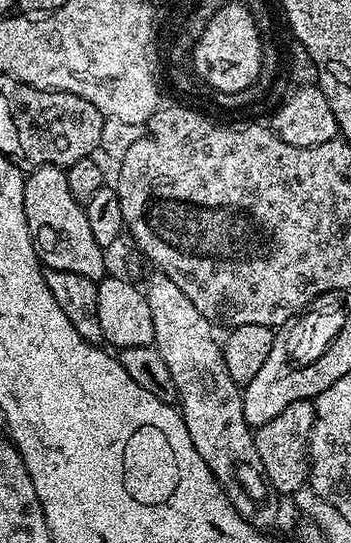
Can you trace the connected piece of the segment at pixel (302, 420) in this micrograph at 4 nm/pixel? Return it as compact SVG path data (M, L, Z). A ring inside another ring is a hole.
M311 401L289 403L281 415L273 415L264 425L254 430L257 455L261 455L261 467L276 494L293 495L309 481L307 445L311 442L311 428L315 422L315 406Z

